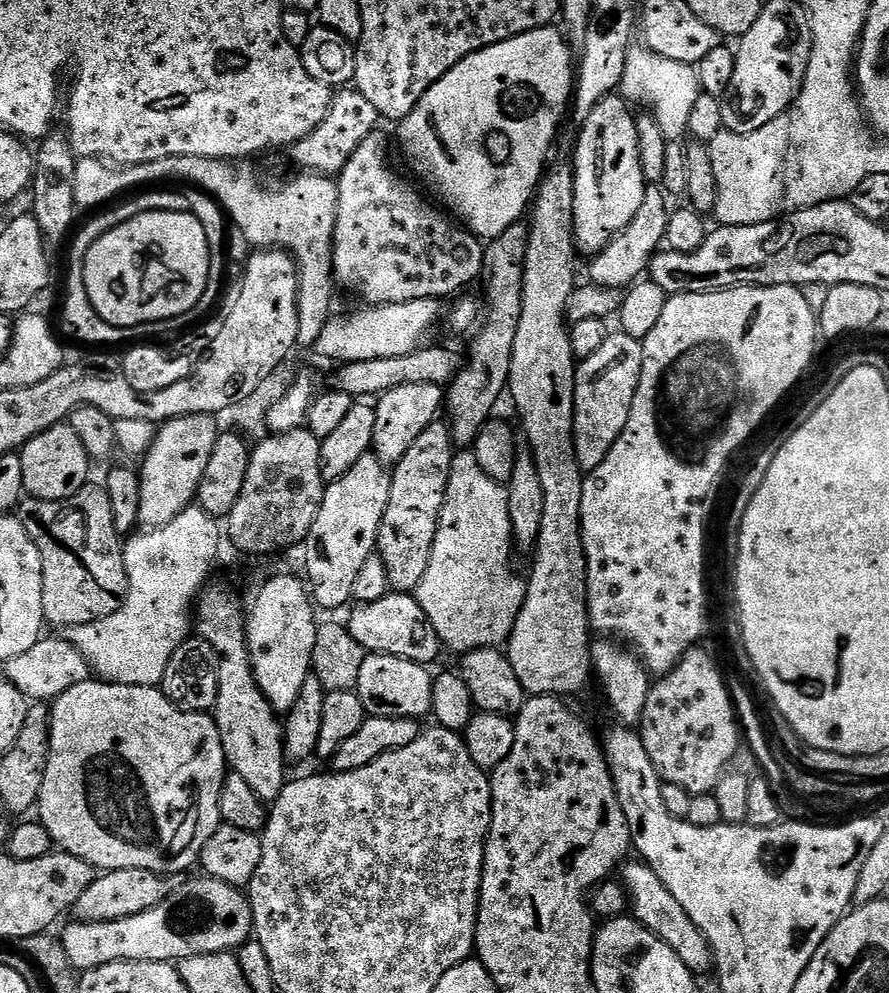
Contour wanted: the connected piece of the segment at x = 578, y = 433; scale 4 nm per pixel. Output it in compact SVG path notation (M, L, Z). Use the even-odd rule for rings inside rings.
M616 330L608 335L595 354L579 361L576 369L576 389L574 390L574 426L572 437L576 447L576 457L585 473L593 472L610 454L614 442L622 434L630 418L634 394L642 378L644 345Z

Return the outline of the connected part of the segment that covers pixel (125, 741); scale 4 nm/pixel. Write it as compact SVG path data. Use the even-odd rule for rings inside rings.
M90 678L86 682L82 682L78 686L70 686L70 690L66 690L60 696L57 696L51 705L52 710L52 729L50 730L50 746L48 747L48 765L44 771L44 781L42 782L42 790L40 791L40 799L38 801L39 823L50 834L53 845L59 851L69 852L78 858L82 858L87 864L92 865L97 870L104 872L113 872L114 870L150 870L151 872L159 872L161 874L173 874L172 872L184 872L191 864L195 865L199 861L202 854L202 846L206 846L206 842L210 842L210 838L216 831L220 829L222 823L220 819L220 799L222 798L222 786L226 775L226 761L224 758L224 747L222 746L222 738L220 731L216 725L215 719L207 712L184 712L178 706L164 697L163 691L159 687L143 688L142 686L134 686L133 684L109 684L99 678Z

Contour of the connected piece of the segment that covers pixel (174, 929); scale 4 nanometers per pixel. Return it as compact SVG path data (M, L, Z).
M211 878L188 880L161 904L142 914L121 920L75 922L62 933L66 954L78 970L101 968L119 960L159 960L179 962L195 956L232 952L253 935L252 907L241 889Z

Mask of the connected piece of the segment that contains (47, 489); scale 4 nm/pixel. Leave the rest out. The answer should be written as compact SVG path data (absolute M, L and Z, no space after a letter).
M67 423L56 424L50 430L38 434L19 453L22 462L24 491L37 500L65 500L89 483L90 457L82 446L78 434Z

